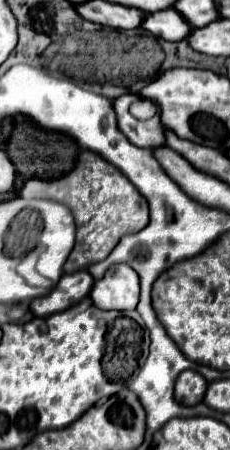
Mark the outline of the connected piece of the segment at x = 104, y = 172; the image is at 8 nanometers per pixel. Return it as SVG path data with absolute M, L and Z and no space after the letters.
M81 151L75 169L61 179L29 179L21 189L21 197L55 199L71 209L77 223L77 241L65 263L65 271L79 271L87 269L93 263L99 263L115 249L121 237L141 231L149 223L147 199L117 167L113 167L99 153L93 151Z

